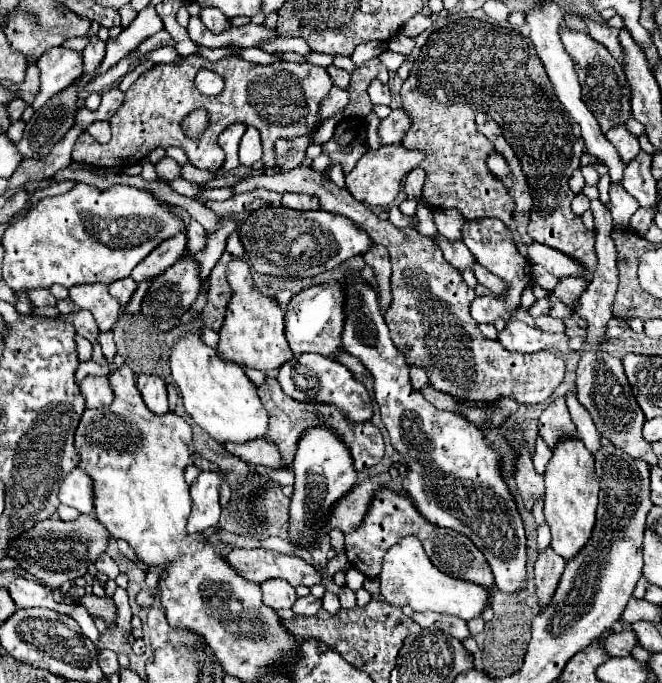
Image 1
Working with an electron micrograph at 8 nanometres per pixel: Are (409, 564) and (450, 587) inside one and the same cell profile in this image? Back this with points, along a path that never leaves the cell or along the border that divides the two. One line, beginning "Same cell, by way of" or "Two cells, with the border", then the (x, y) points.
Same cell, by way of (429, 582)

